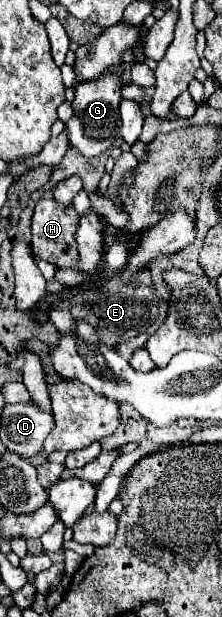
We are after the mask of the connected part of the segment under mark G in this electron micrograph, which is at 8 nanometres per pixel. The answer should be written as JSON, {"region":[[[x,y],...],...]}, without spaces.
{"region":[[[108,71],[98,79],[76,85],[76,97],[72,101],[74,117],[66,123],[66,133],[70,143],[84,157],[96,157],[104,153],[114,145],[116,139],[120,139],[120,113],[118,113],[120,85],[122,85],[122,77],[114,71]]]}

